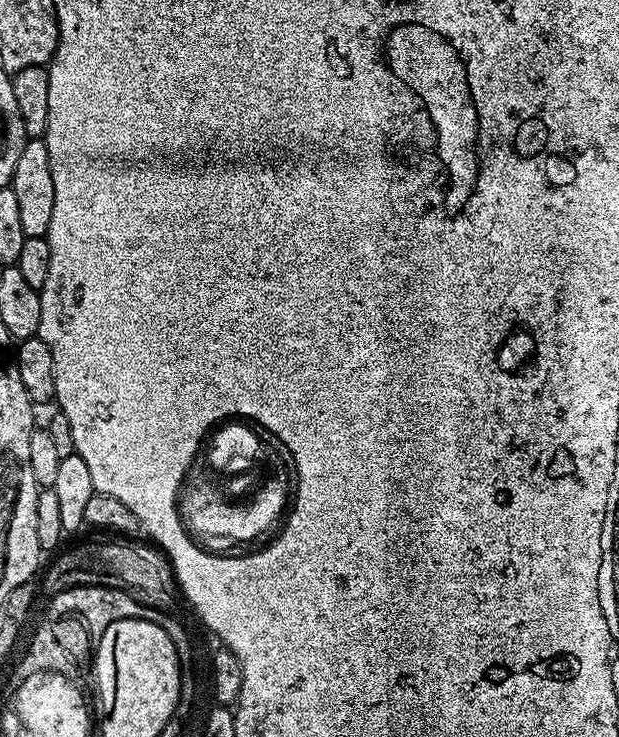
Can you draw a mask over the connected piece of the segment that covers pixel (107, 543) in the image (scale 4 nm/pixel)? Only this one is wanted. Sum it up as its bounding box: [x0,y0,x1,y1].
[42,538,178,610]

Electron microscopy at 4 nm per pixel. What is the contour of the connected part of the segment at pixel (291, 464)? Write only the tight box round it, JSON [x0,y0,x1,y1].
[172,428,300,560]

